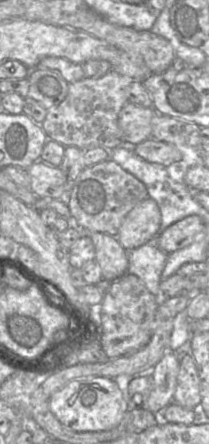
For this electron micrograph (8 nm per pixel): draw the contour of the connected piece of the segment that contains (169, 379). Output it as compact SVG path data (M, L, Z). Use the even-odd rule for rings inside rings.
M168 350L153 367L153 388L144 409L158 413L173 401L179 372L177 353Z

